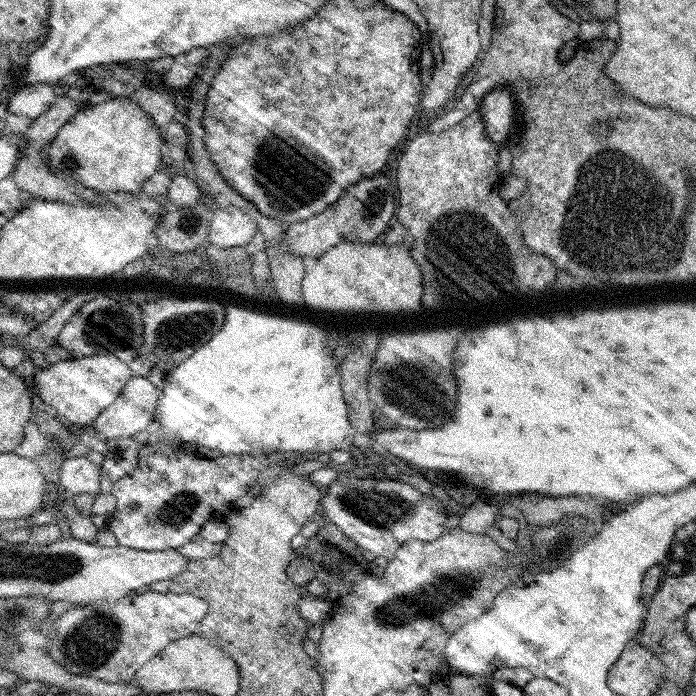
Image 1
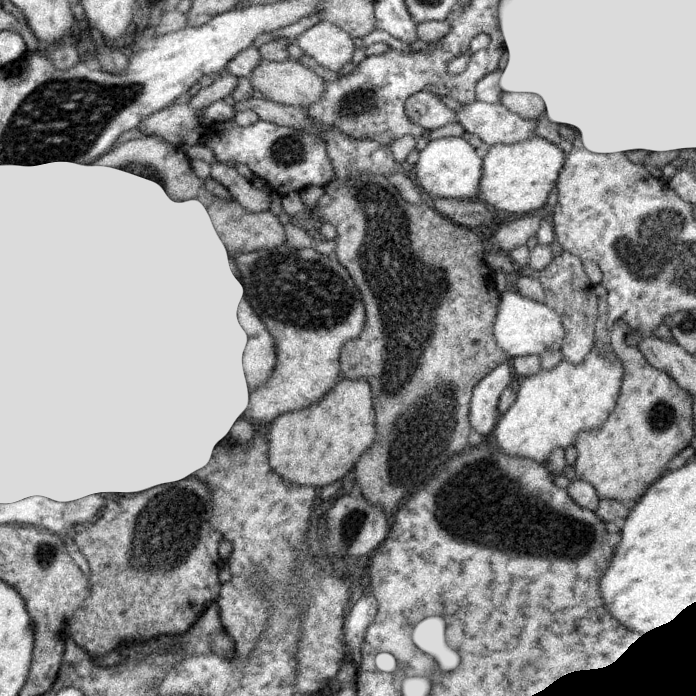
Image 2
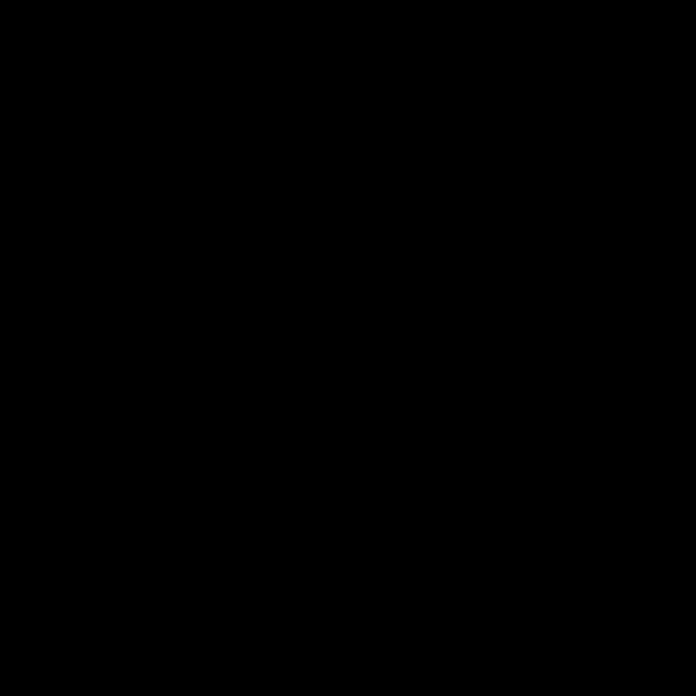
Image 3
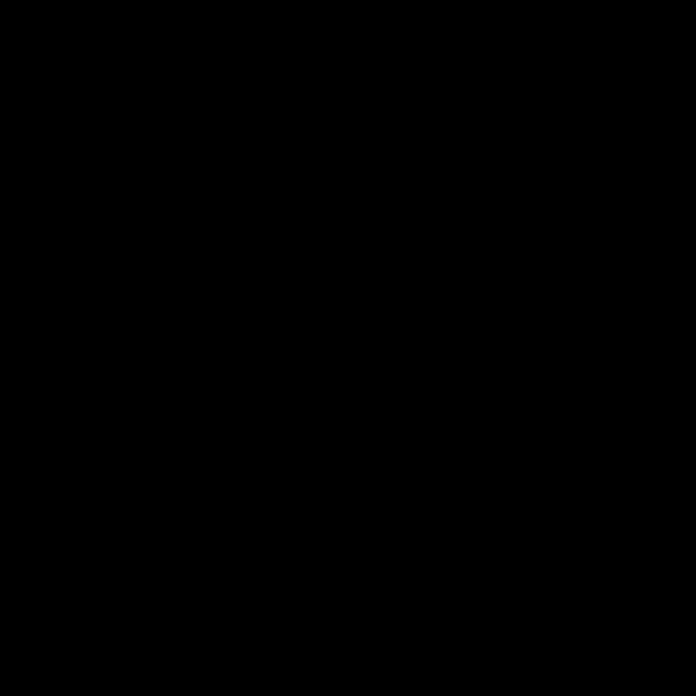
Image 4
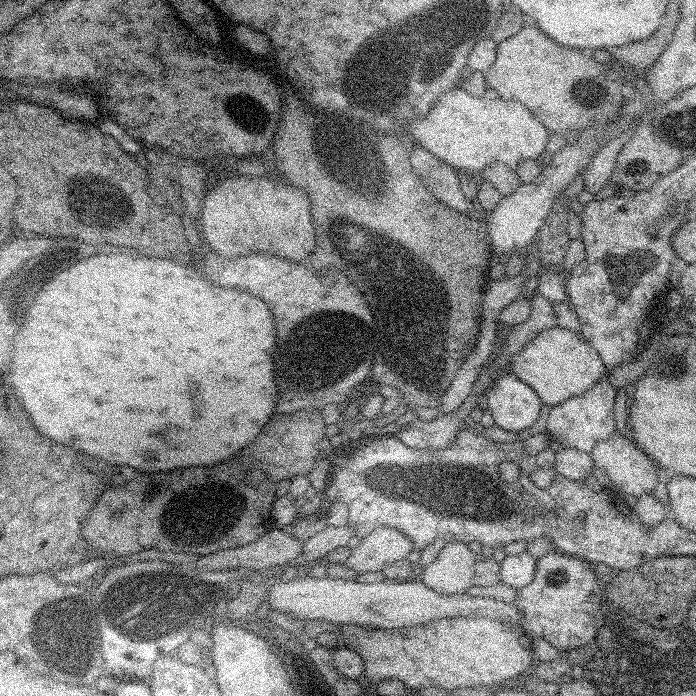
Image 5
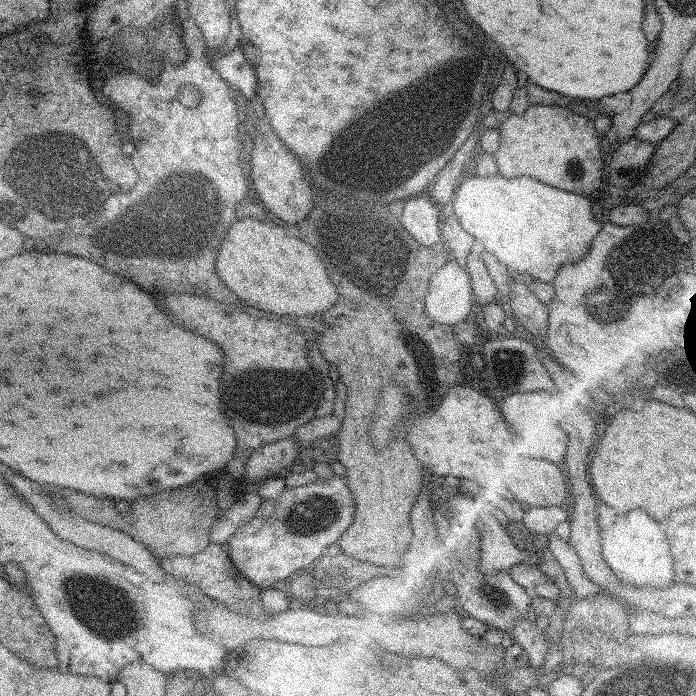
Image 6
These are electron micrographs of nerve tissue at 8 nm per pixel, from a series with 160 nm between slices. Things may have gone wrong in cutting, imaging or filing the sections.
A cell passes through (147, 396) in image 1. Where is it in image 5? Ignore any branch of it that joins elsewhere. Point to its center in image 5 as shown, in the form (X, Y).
(628, 468)

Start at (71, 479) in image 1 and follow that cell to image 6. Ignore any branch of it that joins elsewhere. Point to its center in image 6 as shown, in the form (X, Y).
(546, 521)

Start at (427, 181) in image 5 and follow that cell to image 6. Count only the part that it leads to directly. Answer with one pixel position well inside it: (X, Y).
(420, 217)

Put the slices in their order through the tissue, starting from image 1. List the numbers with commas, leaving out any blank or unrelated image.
1, 6, 2, 5

